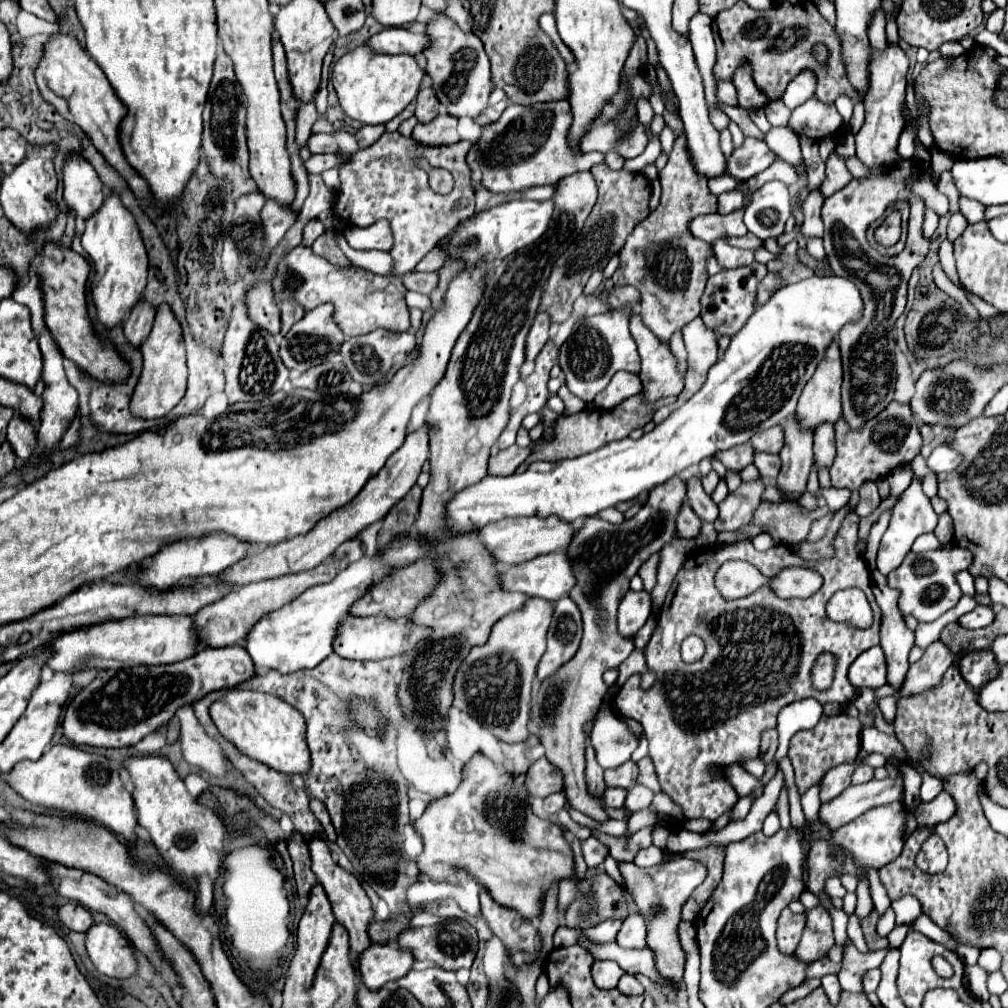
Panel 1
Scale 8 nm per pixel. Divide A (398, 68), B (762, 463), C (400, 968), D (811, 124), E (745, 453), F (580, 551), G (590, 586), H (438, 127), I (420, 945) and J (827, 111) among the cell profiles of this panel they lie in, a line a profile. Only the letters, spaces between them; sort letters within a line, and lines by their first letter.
A
B
C
D J
E
F G
H
I

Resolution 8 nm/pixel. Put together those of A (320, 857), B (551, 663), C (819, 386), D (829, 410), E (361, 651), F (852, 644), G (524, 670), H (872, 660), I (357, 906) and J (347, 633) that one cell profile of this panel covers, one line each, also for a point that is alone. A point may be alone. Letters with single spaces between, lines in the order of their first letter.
A I
B
C D
E J
F
G
H

